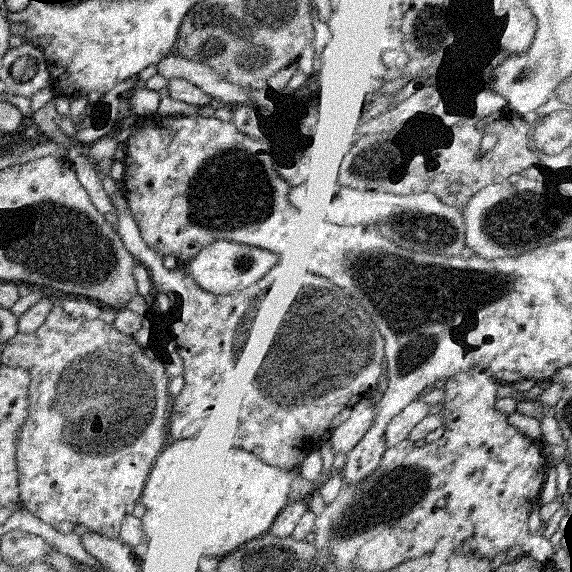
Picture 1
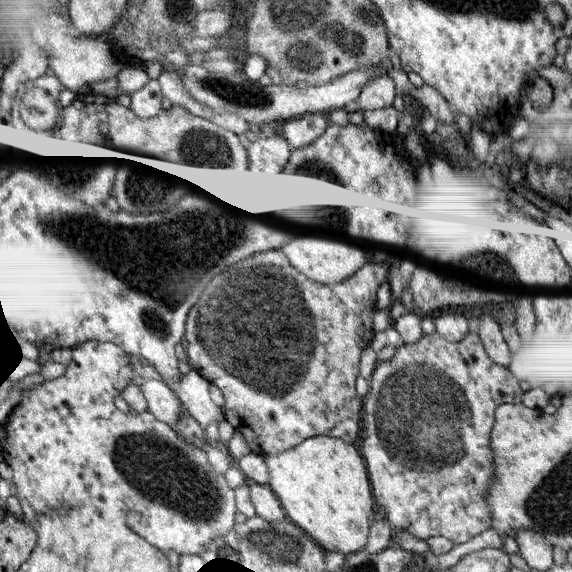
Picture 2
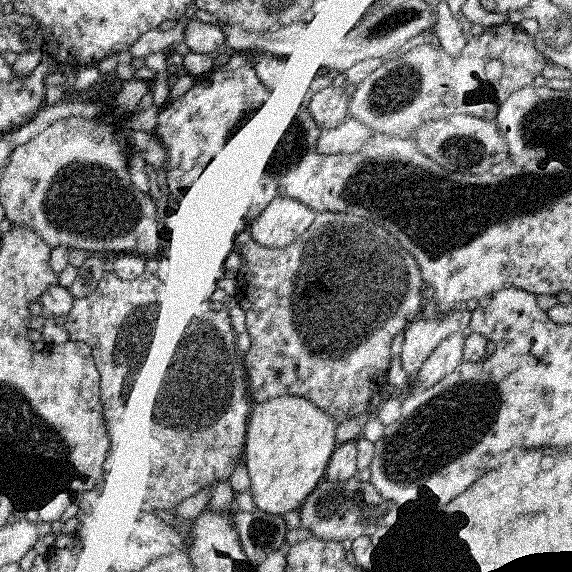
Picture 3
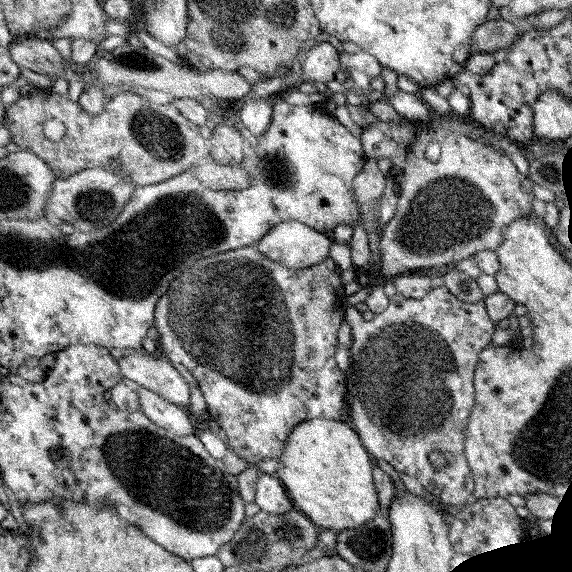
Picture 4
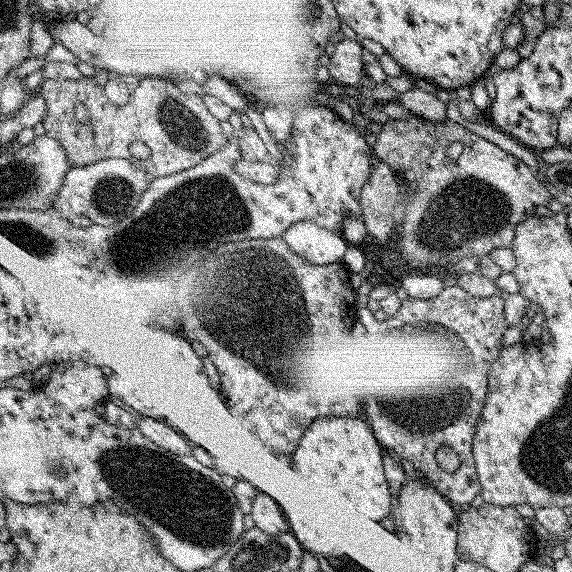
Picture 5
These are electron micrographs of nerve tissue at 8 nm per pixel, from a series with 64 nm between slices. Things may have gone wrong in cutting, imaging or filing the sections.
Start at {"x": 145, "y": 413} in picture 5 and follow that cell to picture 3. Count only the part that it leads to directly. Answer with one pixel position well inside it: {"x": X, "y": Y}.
{"x": 421, "y": 338}

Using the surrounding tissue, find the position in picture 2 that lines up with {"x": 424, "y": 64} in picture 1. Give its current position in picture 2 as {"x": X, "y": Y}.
{"x": 180, "y": 50}

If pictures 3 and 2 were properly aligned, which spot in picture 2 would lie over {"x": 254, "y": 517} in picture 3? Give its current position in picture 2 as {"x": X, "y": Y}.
{"x": 370, "y": 558}

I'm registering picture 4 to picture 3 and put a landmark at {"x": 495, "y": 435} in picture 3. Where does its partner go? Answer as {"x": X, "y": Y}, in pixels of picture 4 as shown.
{"x": 112, "y": 488}

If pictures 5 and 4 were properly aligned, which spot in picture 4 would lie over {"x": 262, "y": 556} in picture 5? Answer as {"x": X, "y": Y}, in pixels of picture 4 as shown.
{"x": 270, "y": 541}

